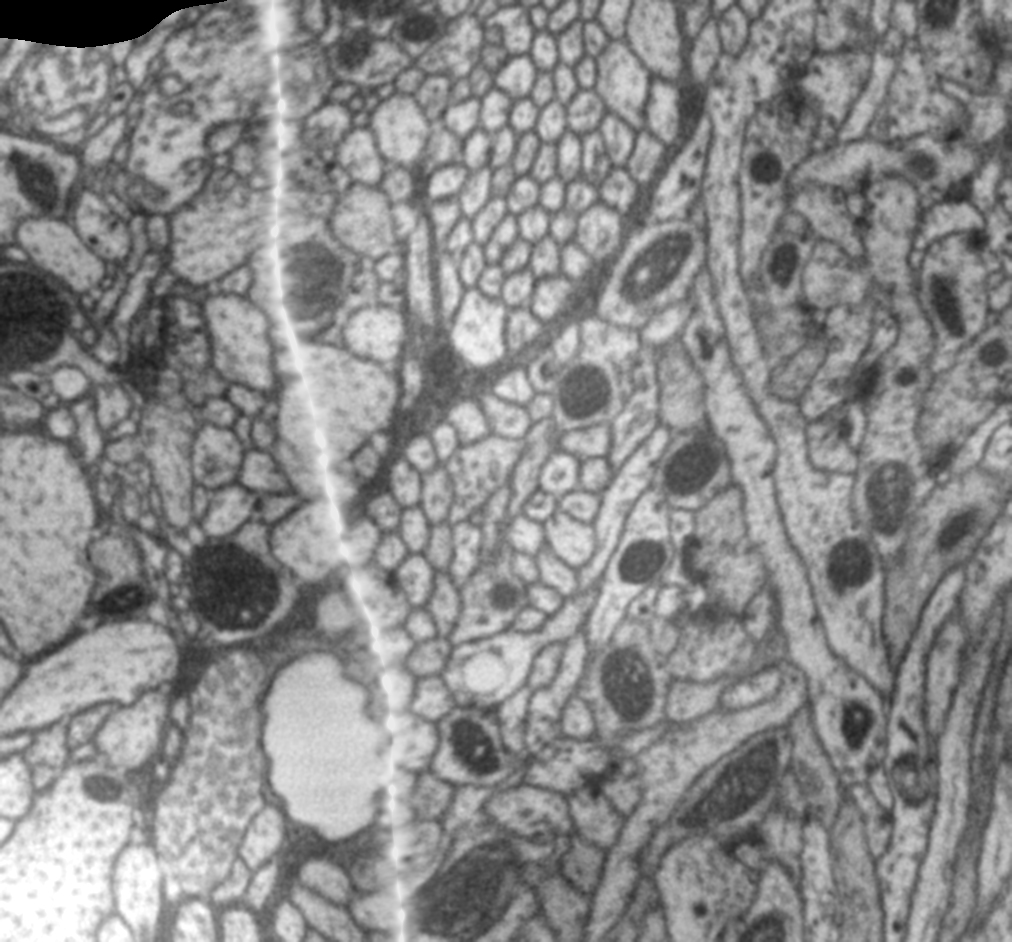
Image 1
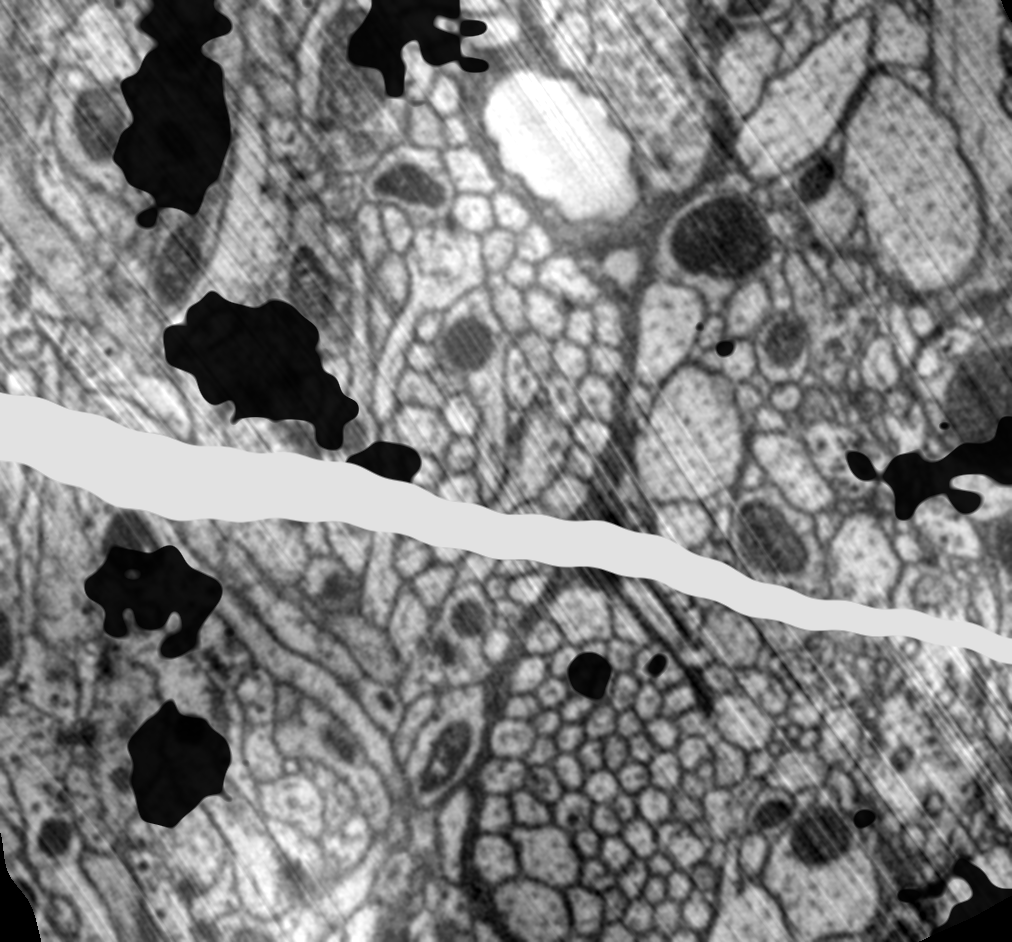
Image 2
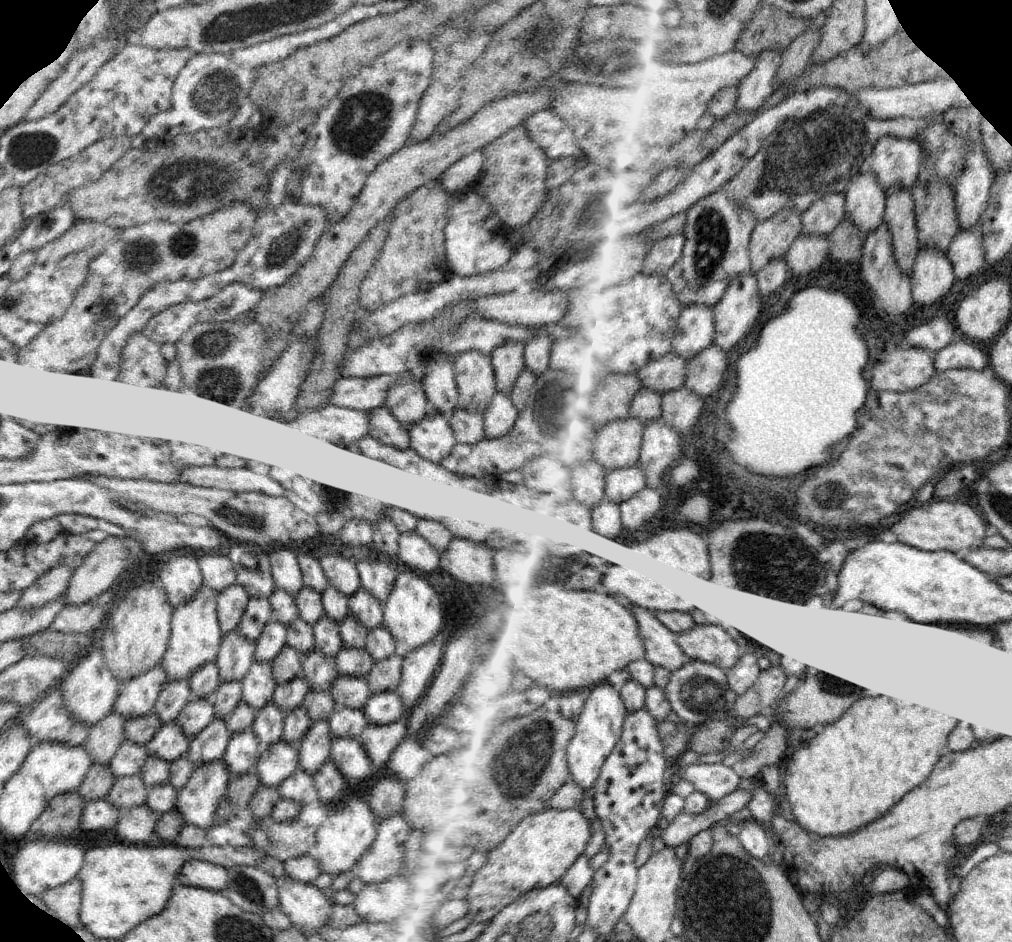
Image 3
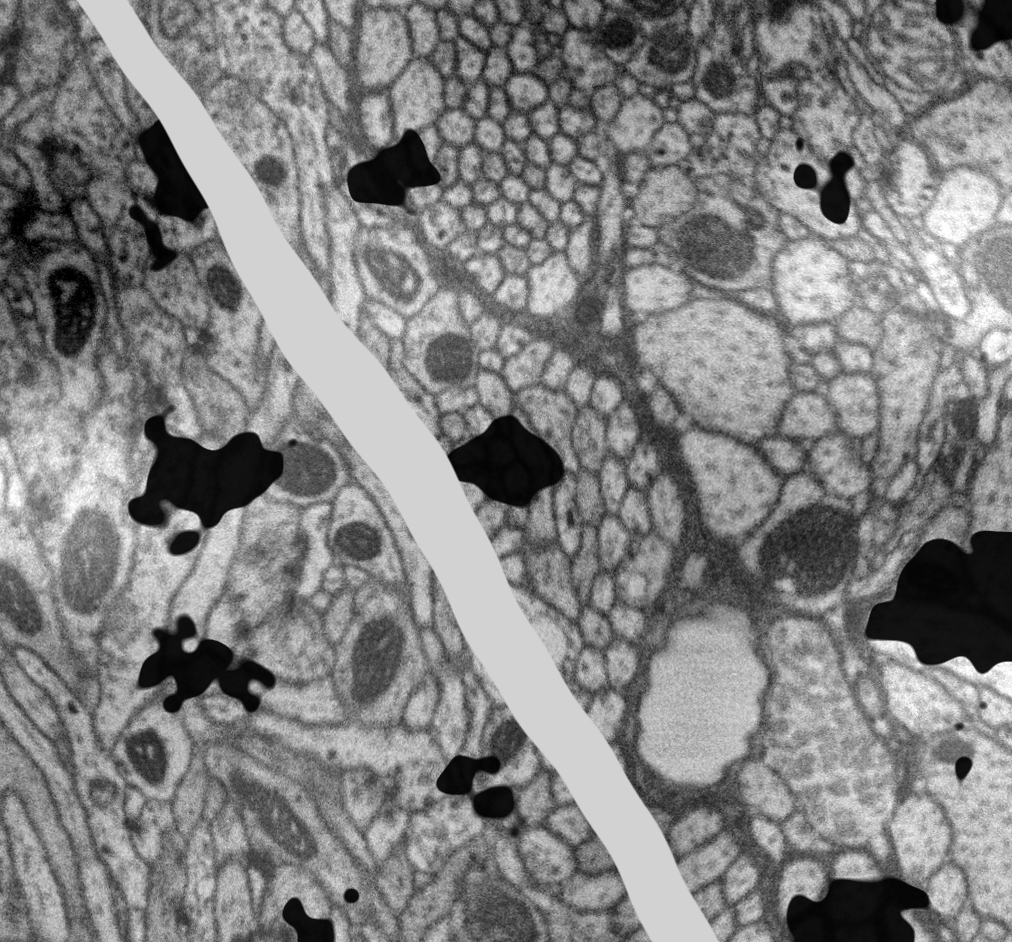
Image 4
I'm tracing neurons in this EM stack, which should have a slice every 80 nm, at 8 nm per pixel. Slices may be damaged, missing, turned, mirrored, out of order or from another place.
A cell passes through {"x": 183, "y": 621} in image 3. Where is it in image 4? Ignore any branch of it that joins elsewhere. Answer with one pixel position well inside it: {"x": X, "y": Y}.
{"x": 416, "y": 98}

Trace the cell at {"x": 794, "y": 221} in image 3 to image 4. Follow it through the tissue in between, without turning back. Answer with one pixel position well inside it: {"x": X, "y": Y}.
{"x": 534, "y": 801}

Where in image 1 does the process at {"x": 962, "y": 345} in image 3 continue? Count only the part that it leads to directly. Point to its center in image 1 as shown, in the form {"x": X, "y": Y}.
{"x": 233, "y": 891}

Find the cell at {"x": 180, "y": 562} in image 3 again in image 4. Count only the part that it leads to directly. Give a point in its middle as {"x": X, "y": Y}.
{"x": 374, "y": 116}

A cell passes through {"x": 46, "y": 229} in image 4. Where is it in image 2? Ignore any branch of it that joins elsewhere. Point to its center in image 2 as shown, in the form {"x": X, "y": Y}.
{"x": 223, "y": 897}

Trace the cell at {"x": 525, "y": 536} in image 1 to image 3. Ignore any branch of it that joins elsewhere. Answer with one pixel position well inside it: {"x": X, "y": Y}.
{"x": 500, "y": 414}

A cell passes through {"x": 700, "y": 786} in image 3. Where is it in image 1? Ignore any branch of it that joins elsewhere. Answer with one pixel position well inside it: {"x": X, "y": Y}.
{"x": 112, "y": 401}

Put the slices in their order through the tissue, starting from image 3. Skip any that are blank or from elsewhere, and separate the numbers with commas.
3, 2, 1, 4

